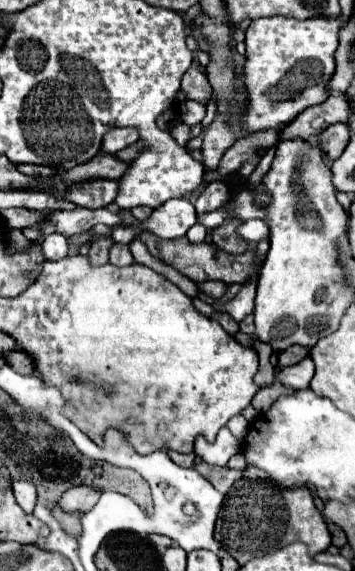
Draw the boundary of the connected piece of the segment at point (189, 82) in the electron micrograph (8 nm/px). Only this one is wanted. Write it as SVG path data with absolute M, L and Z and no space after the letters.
M194 54L194 62L190 66L190 70L184 74L182 78L182 92L186 94L186 100L196 100L200 104L208 104L210 96L212 96L212 86L208 84L208 78L202 70L198 70L198 58Z

